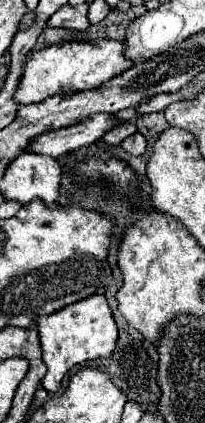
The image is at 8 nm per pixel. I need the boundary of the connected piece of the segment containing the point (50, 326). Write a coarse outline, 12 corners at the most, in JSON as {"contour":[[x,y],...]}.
{"contour":[[103,294],[37,318],[55,392],[77,364],[109,358],[117,326]]}

